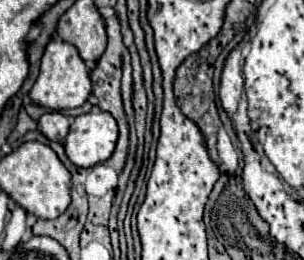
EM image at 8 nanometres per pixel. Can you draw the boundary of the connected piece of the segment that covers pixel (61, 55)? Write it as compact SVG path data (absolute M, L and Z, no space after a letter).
M51 38L41 56L39 76L29 92L29 98L37 106L43 106L49 110L69 110L69 108L83 106L89 94L91 94L89 70L85 66L85 62L79 58L75 46L71 46L69 42L61 42L59 38Z

